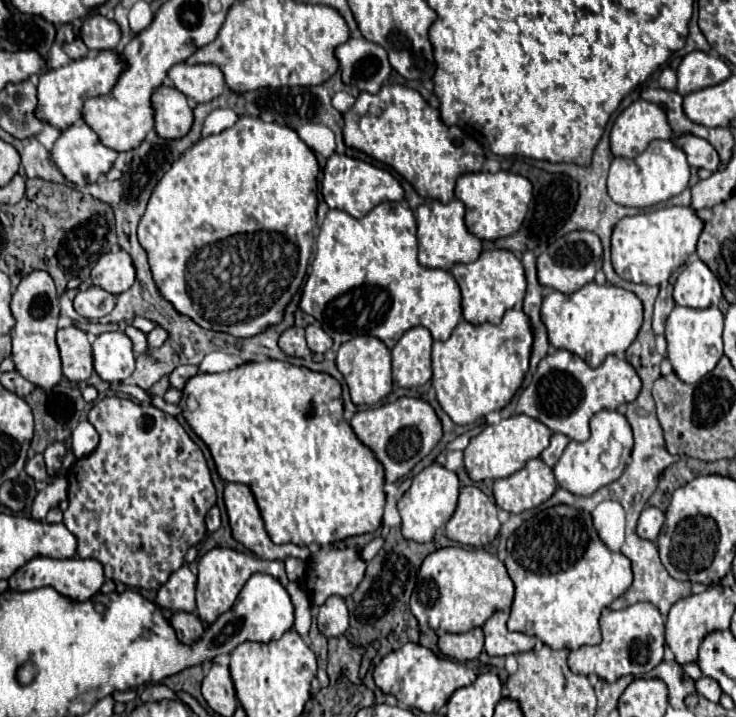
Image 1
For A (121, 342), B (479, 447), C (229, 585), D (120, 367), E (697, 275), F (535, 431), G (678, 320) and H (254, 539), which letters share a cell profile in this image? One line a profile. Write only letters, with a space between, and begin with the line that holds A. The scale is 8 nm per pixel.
A D
B F
C
E
G
H

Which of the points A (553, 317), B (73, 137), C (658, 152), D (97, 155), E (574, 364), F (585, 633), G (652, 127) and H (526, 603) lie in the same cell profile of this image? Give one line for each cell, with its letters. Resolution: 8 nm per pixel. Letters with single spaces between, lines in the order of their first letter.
A
B D
C
E
F H
G

